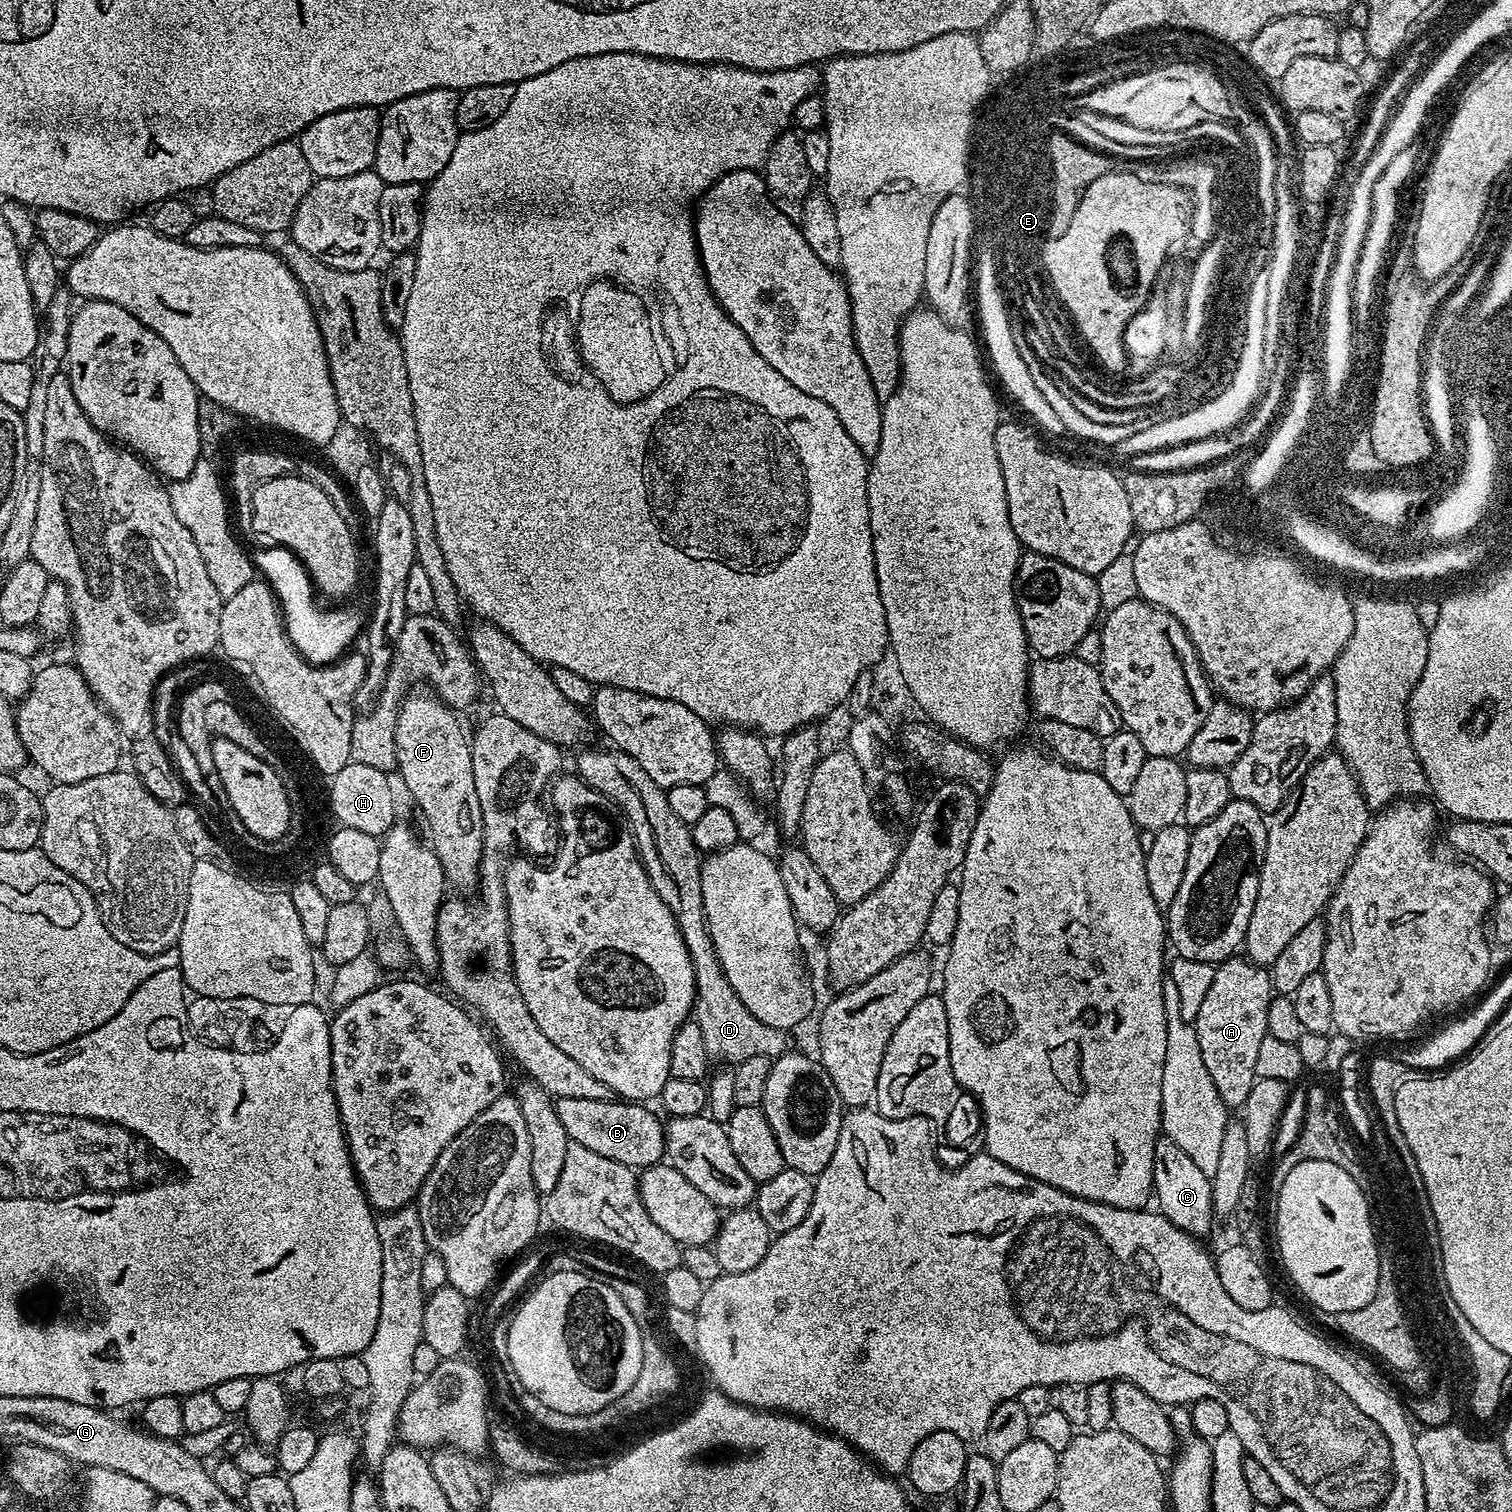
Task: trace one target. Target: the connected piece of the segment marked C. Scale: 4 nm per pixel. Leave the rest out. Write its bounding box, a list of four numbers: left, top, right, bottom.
[1152,1138,1212,1238]

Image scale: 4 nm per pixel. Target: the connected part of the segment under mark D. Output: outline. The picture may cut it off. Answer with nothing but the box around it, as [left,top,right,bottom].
[575,748,790,1066]

